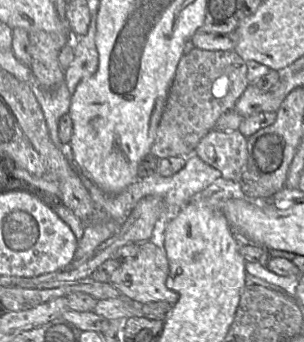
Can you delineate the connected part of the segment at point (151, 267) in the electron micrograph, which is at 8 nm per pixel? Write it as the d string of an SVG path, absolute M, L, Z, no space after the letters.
M146 241L139 244L138 252L134 257L121 261L119 267L112 273L109 283L112 284L125 299L136 305L149 302L164 301L171 305L177 303L179 294L166 286L169 274L169 264L164 248Z

